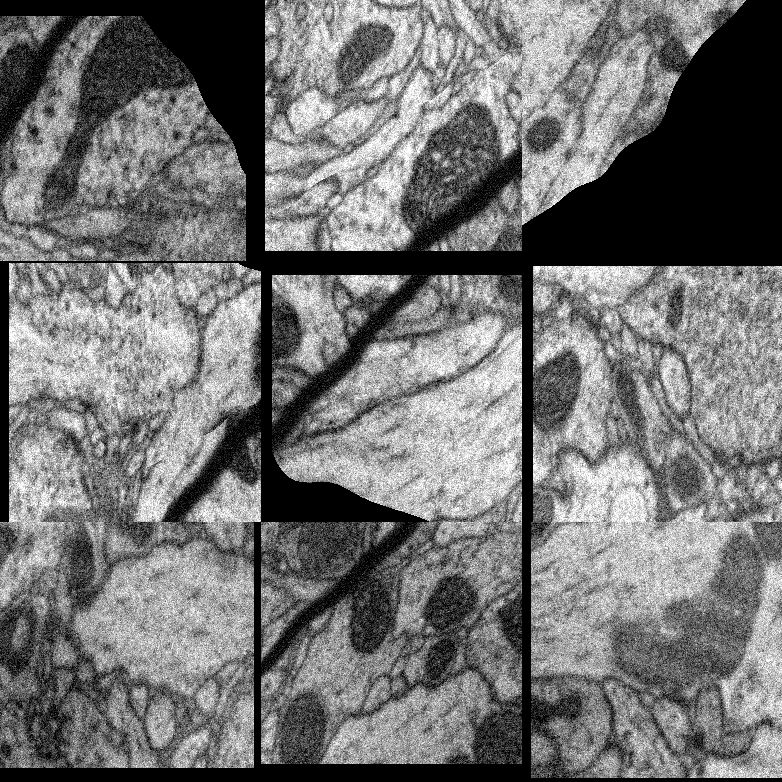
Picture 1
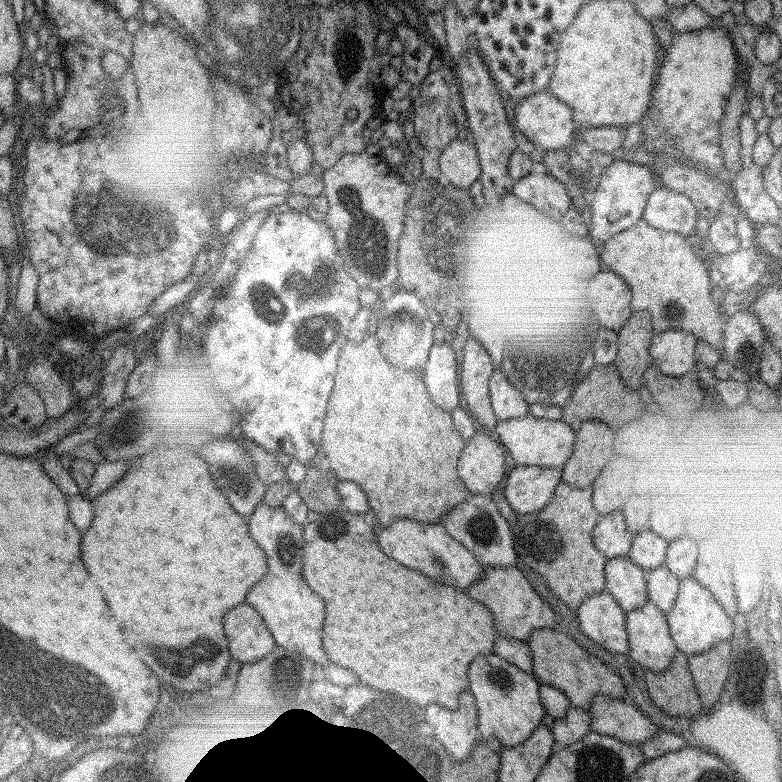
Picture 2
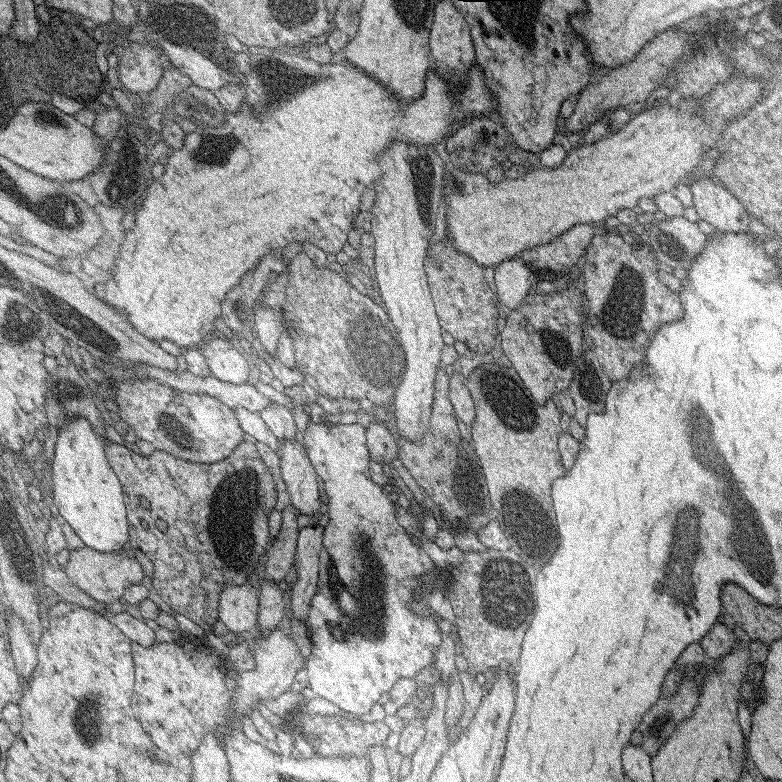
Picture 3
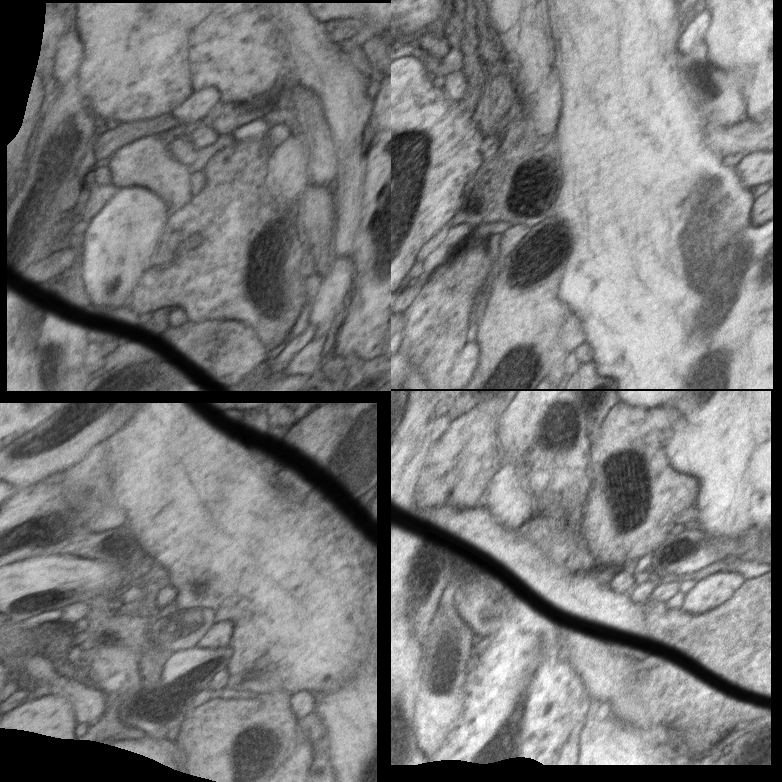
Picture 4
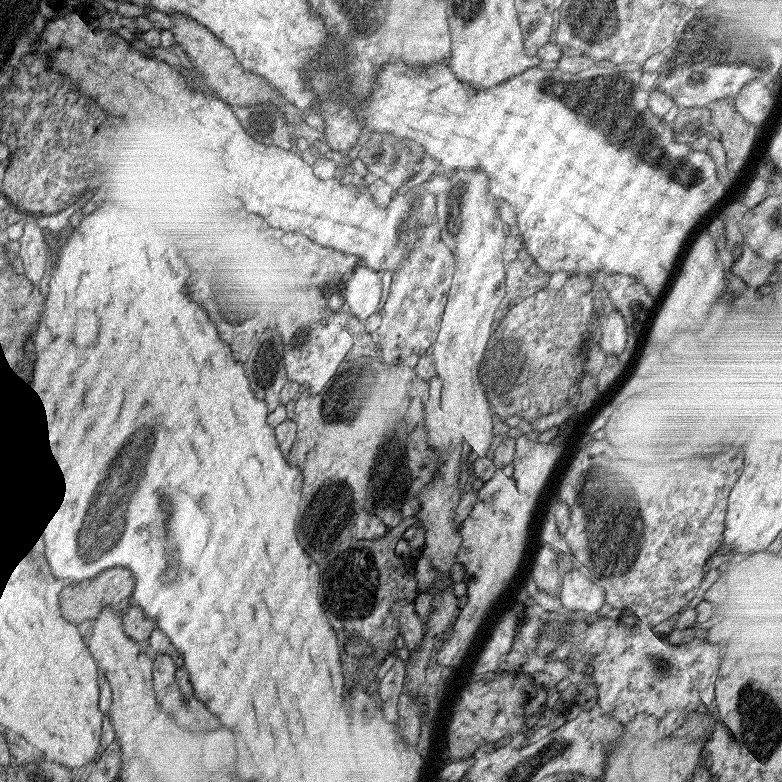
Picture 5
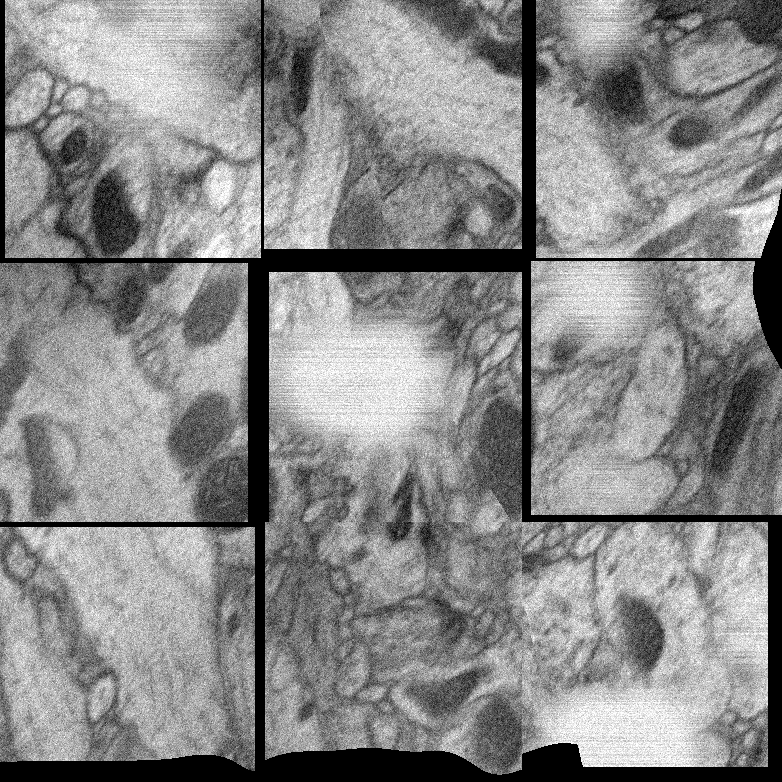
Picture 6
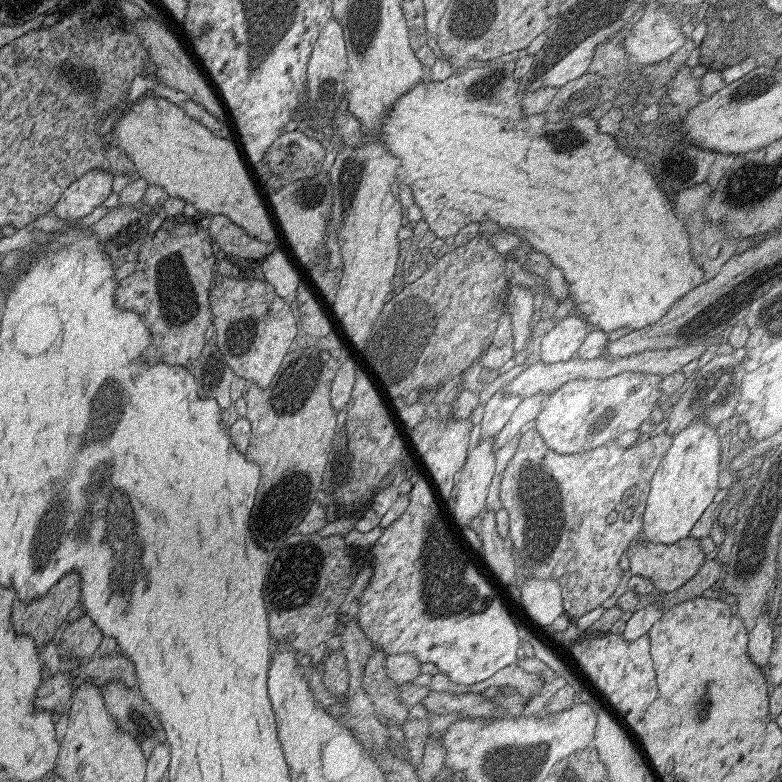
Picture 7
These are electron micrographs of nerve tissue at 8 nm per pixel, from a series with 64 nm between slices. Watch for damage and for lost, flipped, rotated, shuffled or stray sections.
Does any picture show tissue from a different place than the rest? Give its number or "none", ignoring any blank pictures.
2

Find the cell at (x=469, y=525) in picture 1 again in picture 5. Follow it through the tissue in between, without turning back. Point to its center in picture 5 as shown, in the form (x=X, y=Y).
(x=361, y=292)

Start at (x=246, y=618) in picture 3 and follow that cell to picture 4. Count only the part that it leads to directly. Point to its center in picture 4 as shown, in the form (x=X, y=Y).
(x=290, y=174)

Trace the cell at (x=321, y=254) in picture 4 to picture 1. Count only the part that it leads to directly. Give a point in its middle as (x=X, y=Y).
(x=356, y=118)

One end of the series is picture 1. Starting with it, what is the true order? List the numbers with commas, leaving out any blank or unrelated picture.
1, 4, 7, 3, 6, 5

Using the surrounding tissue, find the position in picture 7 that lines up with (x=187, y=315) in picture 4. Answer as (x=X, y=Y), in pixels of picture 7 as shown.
(x=618, y=443)

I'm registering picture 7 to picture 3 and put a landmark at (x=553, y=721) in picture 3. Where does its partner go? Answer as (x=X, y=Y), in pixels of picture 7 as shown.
(x=227, y=713)

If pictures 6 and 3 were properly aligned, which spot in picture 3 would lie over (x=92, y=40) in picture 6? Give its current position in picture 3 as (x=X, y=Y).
(x=652, y=149)

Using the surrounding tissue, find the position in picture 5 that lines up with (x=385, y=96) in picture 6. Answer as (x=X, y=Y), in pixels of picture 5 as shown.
(x=544, y=192)

